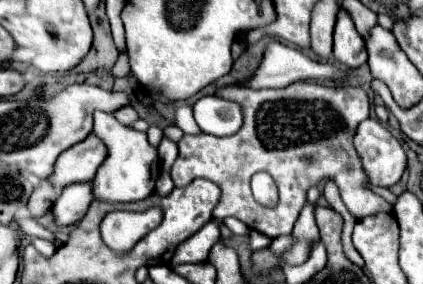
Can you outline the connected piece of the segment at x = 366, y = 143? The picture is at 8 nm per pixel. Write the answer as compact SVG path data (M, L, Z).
M366 119L360 123L354 147L360 153L364 171L372 185L392 187L398 183L406 169L406 153L380 121Z

